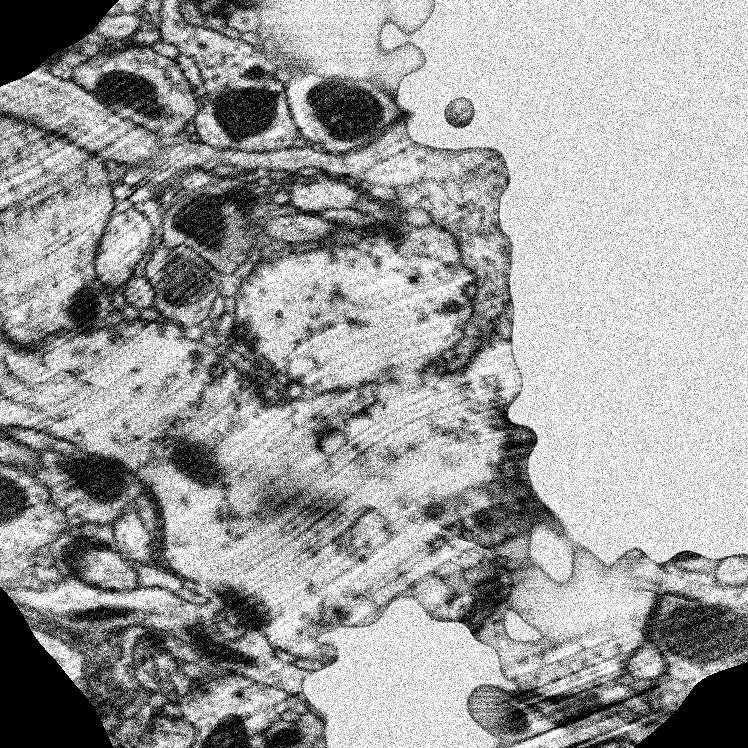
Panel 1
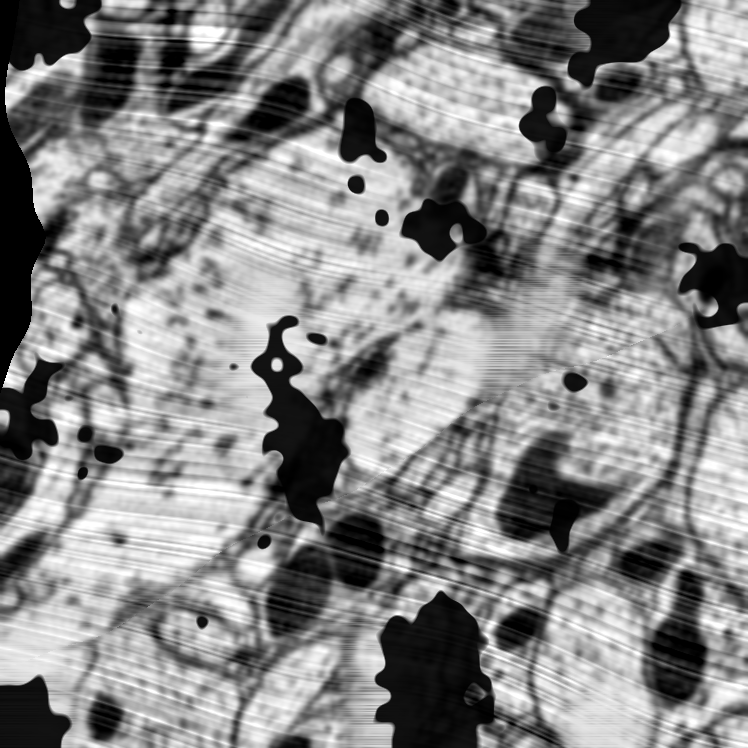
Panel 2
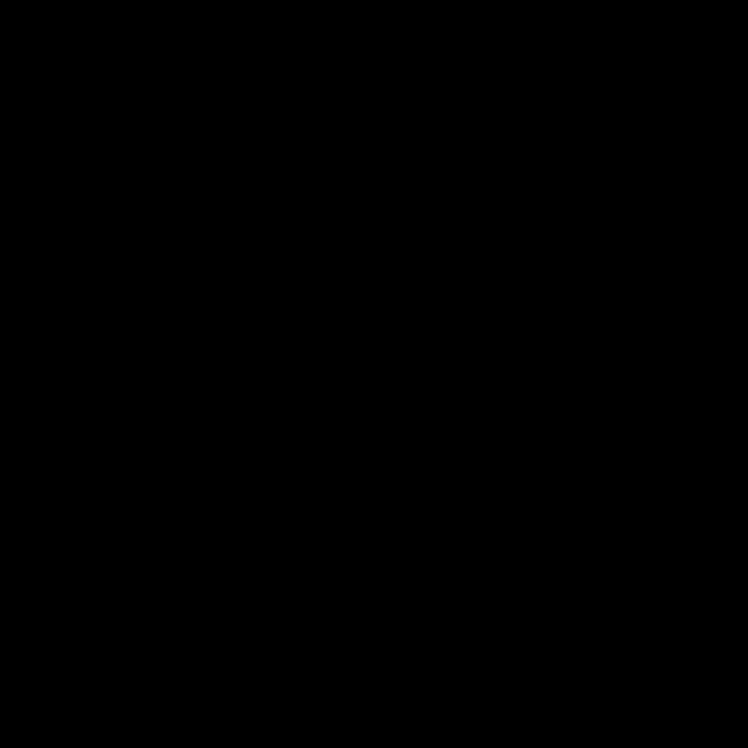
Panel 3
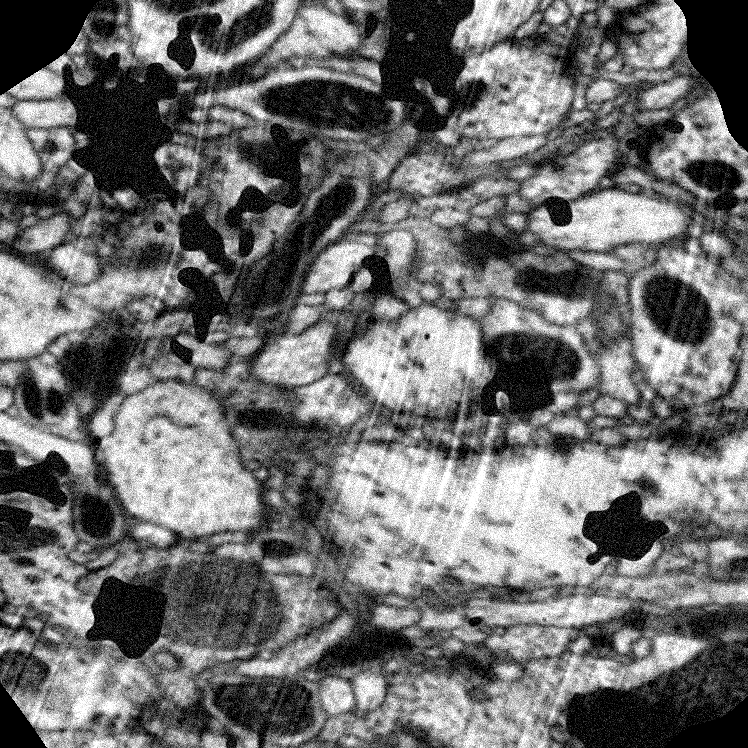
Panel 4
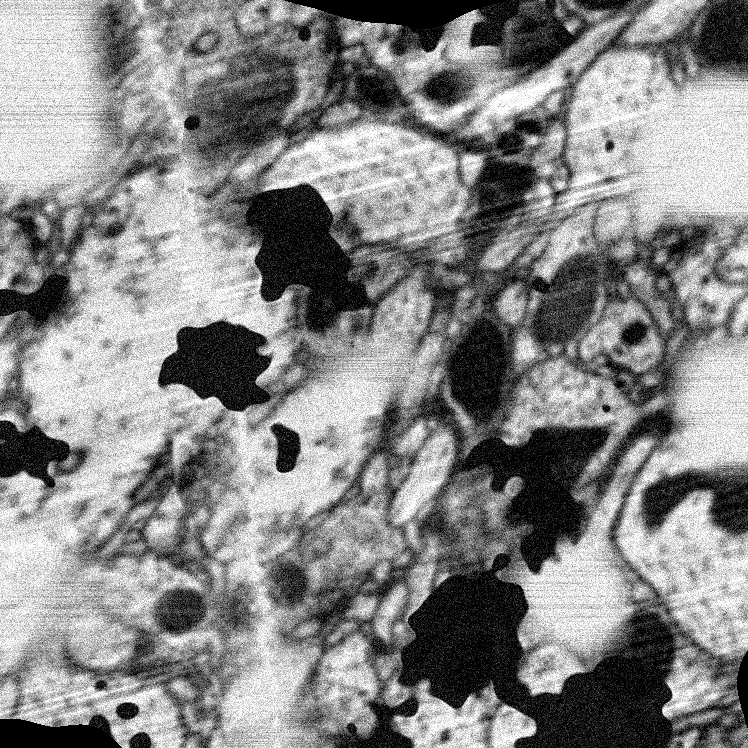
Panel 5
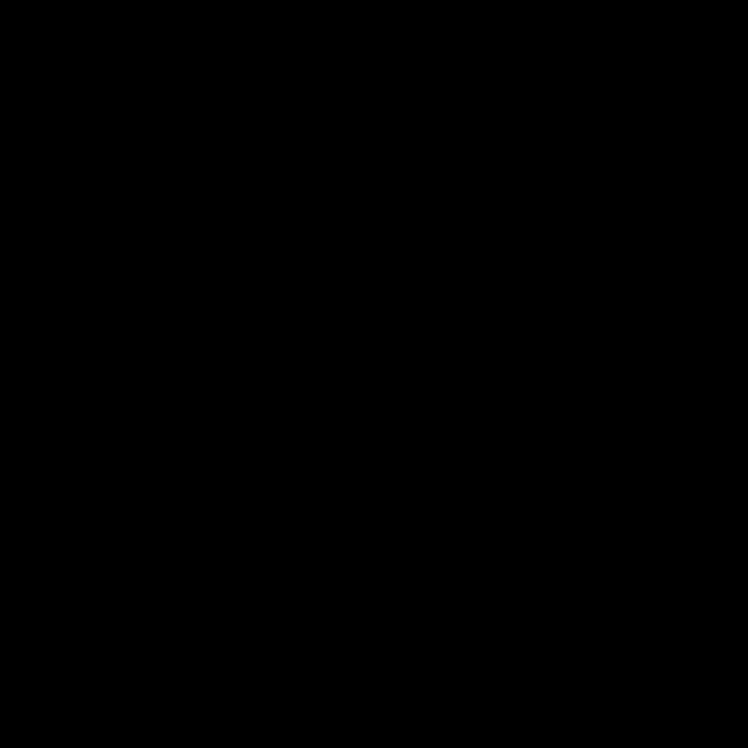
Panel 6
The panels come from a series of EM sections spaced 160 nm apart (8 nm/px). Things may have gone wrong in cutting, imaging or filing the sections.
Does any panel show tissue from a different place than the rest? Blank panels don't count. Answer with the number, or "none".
none

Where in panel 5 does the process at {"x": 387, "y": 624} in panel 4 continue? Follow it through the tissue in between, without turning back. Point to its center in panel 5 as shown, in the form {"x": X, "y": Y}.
{"x": 135, "y": 96}

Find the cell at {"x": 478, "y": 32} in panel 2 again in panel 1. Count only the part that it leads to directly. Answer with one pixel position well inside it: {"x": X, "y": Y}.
{"x": 646, "y": 664}

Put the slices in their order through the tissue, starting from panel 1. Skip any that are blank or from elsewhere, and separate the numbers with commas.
1, 2, 5, 4

